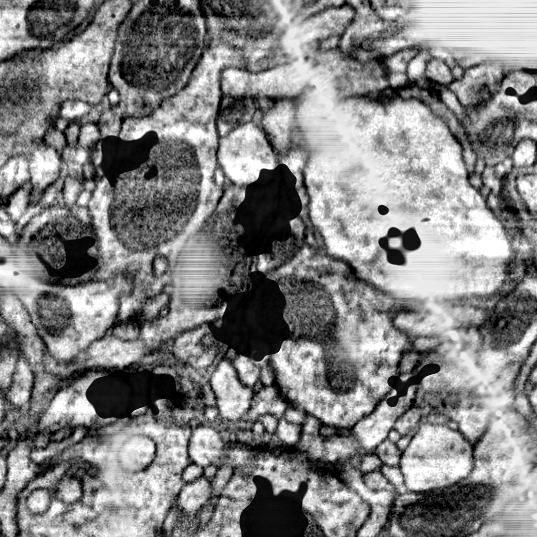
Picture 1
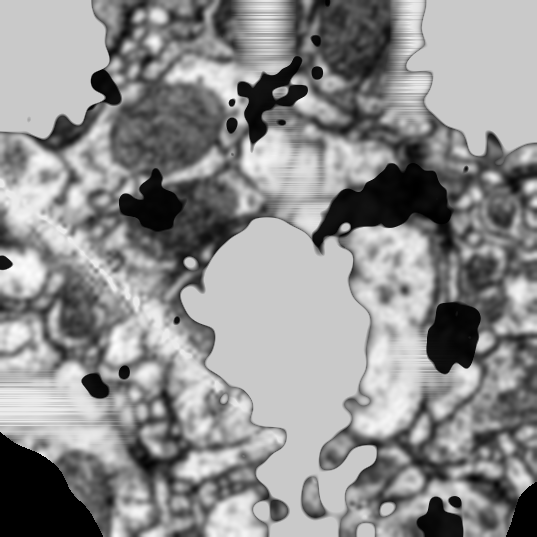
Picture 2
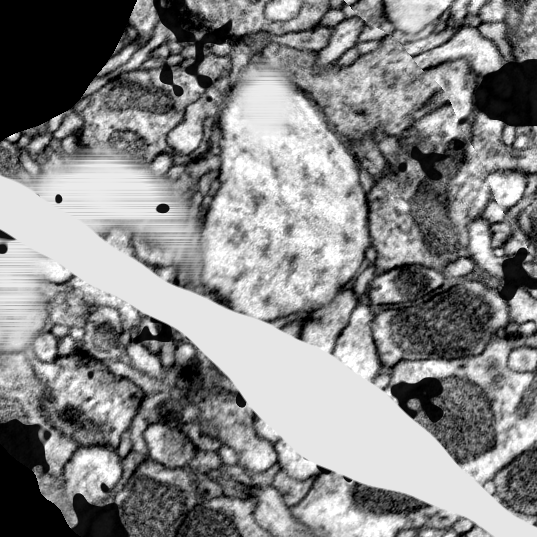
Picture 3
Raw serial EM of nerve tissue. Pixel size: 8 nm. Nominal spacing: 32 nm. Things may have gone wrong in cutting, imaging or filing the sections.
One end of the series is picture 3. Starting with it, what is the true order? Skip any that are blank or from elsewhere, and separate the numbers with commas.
3, 2, 1

